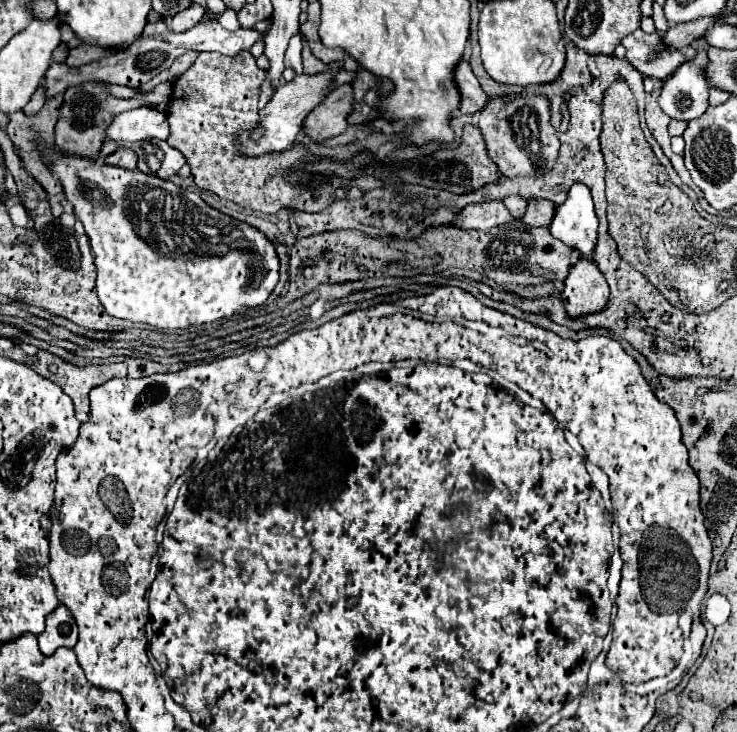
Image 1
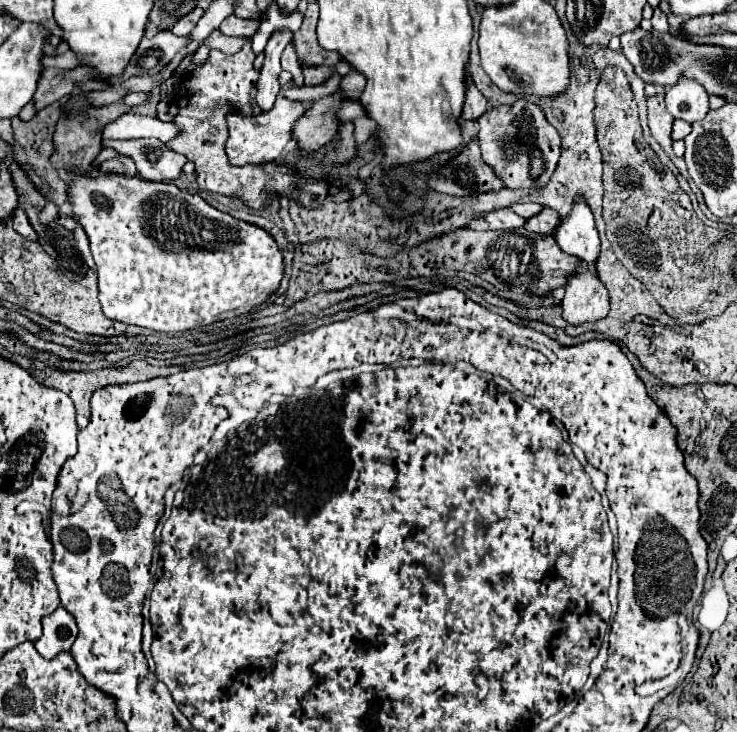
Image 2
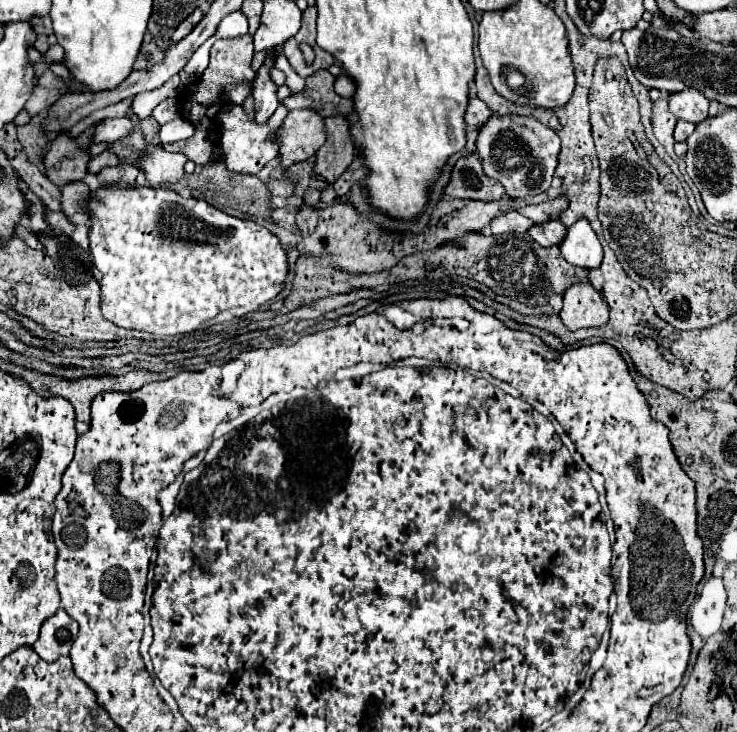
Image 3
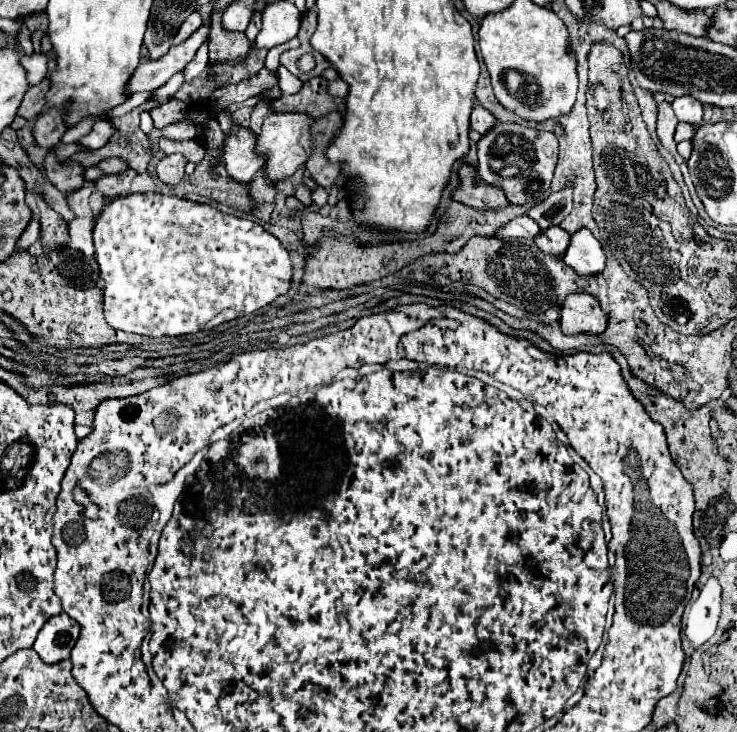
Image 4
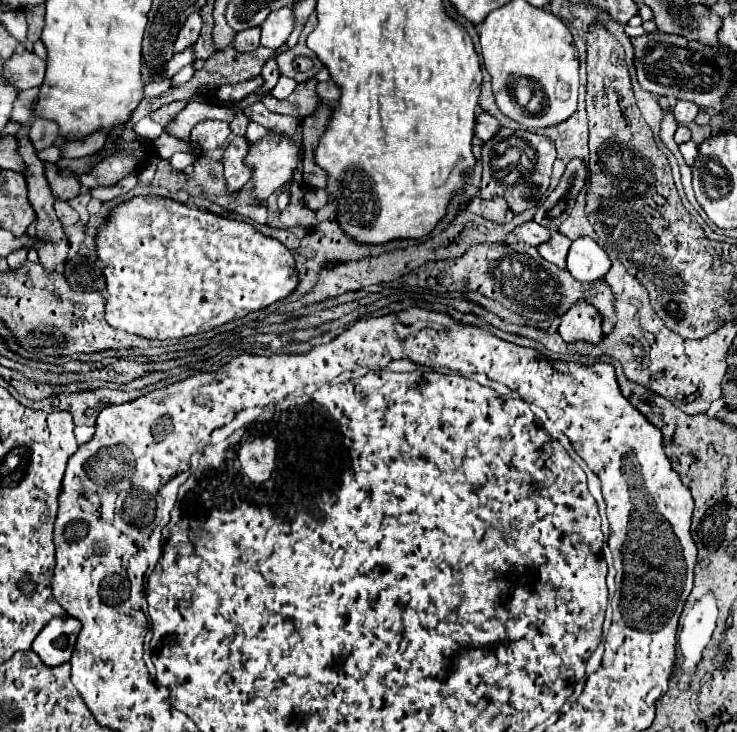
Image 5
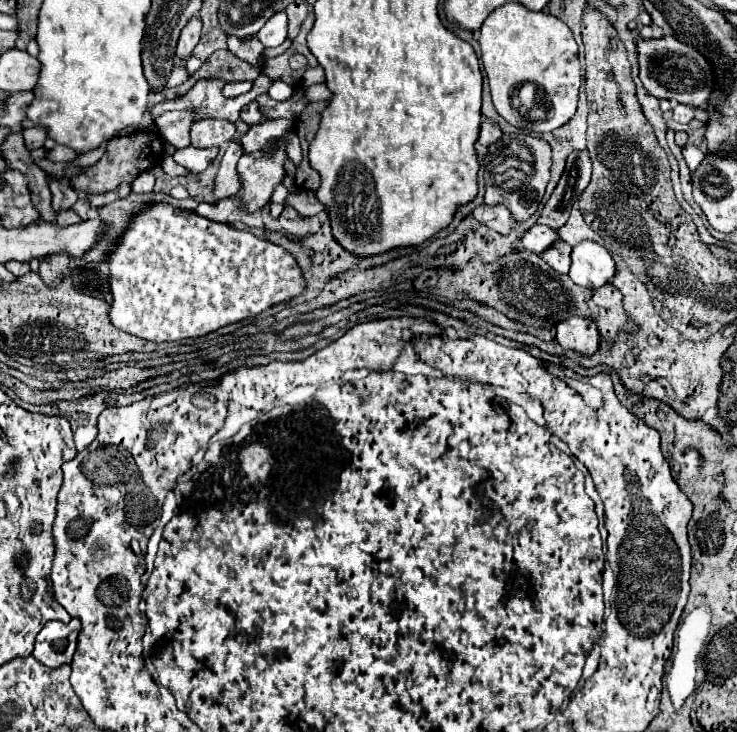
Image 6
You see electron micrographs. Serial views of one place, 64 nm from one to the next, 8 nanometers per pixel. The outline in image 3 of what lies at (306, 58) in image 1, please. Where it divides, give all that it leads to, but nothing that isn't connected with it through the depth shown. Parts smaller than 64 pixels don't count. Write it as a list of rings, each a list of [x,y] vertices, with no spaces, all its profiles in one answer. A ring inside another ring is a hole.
[[[320,70],[306,78],[306,88],[300,94],[292,94],[282,100],[288,110],[294,108],[316,108],[322,116],[348,116],[352,112],[352,102],[338,96],[332,88],[334,76],[328,70]]]

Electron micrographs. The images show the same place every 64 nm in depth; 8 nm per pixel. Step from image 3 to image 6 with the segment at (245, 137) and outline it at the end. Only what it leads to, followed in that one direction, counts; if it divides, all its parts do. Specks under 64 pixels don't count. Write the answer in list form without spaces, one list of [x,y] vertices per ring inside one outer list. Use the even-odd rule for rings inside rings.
[[[230,142],[230,146],[226,148],[222,160],[220,160],[220,168],[214,180],[214,198],[222,200],[222,198],[230,198],[240,190],[240,178],[236,172],[236,162],[242,156],[242,146],[238,142]]]

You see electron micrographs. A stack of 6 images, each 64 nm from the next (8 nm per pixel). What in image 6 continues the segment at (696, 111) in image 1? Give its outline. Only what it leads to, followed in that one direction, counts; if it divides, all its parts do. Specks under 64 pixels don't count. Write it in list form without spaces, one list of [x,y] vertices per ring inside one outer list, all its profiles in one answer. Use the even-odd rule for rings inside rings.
[[[678,104],[674,108],[674,120],[680,122],[680,124],[688,124],[692,120],[692,114],[694,114],[694,108],[692,106],[684,106],[684,104]]]

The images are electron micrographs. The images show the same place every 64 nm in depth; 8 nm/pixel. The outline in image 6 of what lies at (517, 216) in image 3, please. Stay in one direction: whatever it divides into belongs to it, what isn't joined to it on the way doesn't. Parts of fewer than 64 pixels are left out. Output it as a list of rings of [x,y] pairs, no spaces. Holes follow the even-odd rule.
[[[534,224],[522,238],[522,246],[534,254],[542,254],[544,250],[548,250],[554,242],[558,240],[558,234],[554,230],[550,230],[548,226],[540,226]]]

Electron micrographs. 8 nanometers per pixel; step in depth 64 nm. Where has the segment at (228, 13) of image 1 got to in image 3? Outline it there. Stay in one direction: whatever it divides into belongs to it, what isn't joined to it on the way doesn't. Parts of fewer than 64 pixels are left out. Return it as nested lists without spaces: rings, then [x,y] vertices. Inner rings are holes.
[[[236,10],[228,16],[224,16],[224,20],[218,24],[220,34],[224,36],[240,36],[240,34],[248,34],[248,20],[242,14],[242,10]]]

